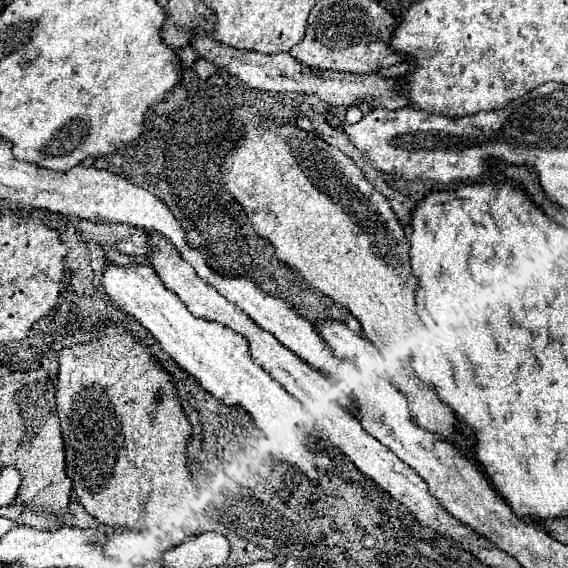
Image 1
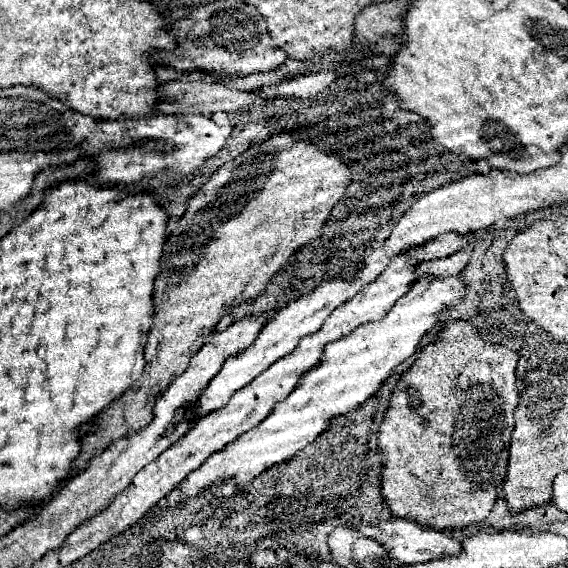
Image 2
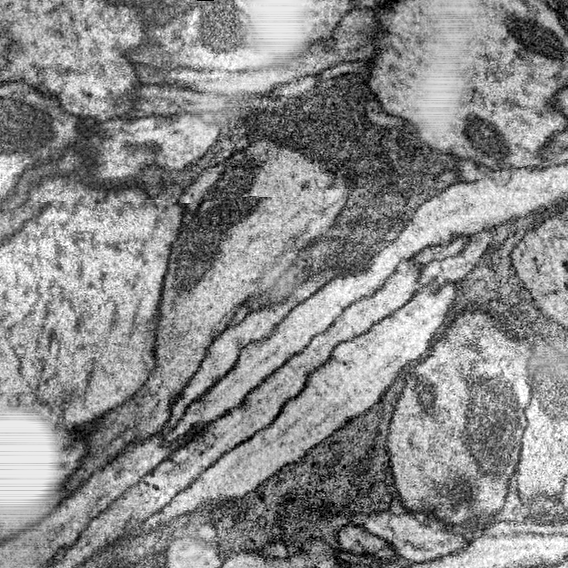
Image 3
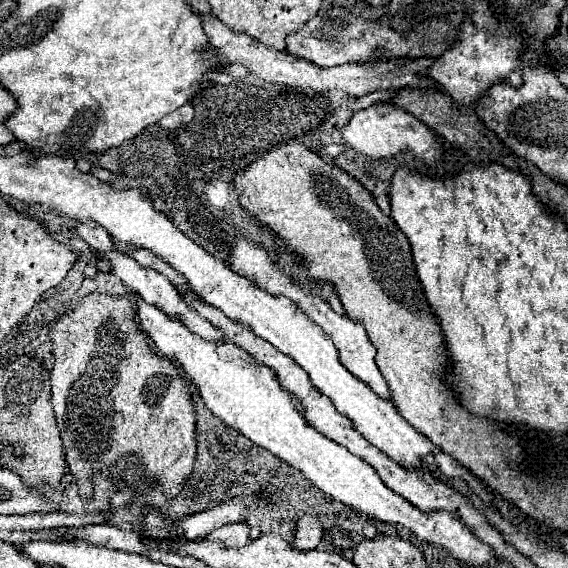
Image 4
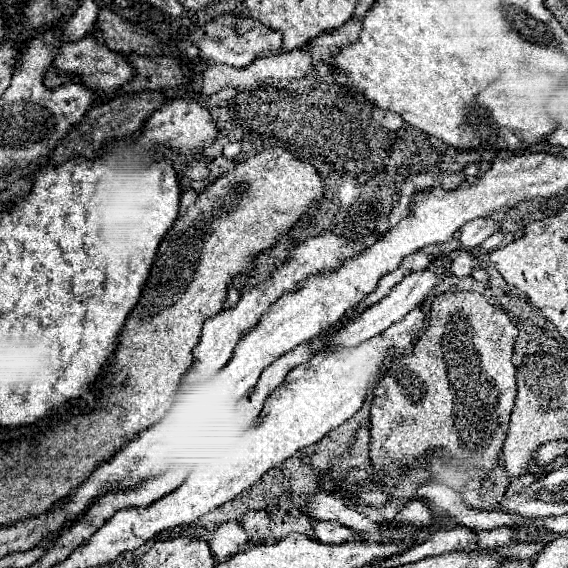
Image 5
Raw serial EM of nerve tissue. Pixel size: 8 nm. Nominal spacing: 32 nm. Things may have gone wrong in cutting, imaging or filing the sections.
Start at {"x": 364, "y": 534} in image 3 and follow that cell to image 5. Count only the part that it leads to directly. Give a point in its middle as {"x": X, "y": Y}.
{"x": 331, "y": 533}

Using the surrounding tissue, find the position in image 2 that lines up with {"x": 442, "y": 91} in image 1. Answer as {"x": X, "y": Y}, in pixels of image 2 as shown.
{"x": 132, "y": 96}

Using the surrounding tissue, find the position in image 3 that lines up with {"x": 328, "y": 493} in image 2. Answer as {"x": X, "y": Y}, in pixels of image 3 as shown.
{"x": 340, "y": 491}

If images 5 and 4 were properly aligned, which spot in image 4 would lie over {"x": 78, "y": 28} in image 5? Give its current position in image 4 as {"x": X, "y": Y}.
{"x": 489, "y": 28}

